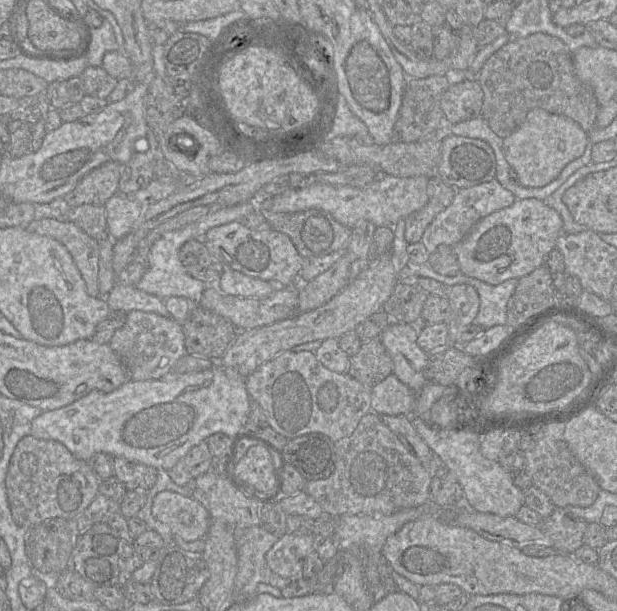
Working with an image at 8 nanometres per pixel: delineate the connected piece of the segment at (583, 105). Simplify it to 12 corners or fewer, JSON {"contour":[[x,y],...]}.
{"contour":[[557,37],[484,64],[481,117],[502,139],[535,108],[588,133],[600,105]]}

